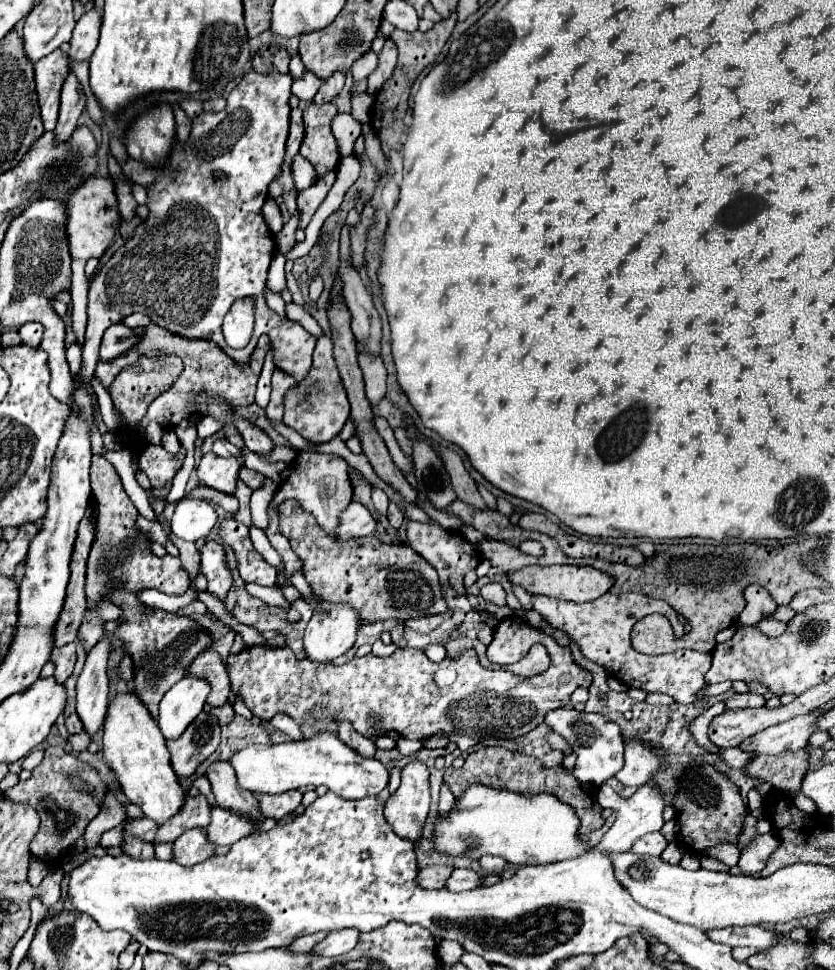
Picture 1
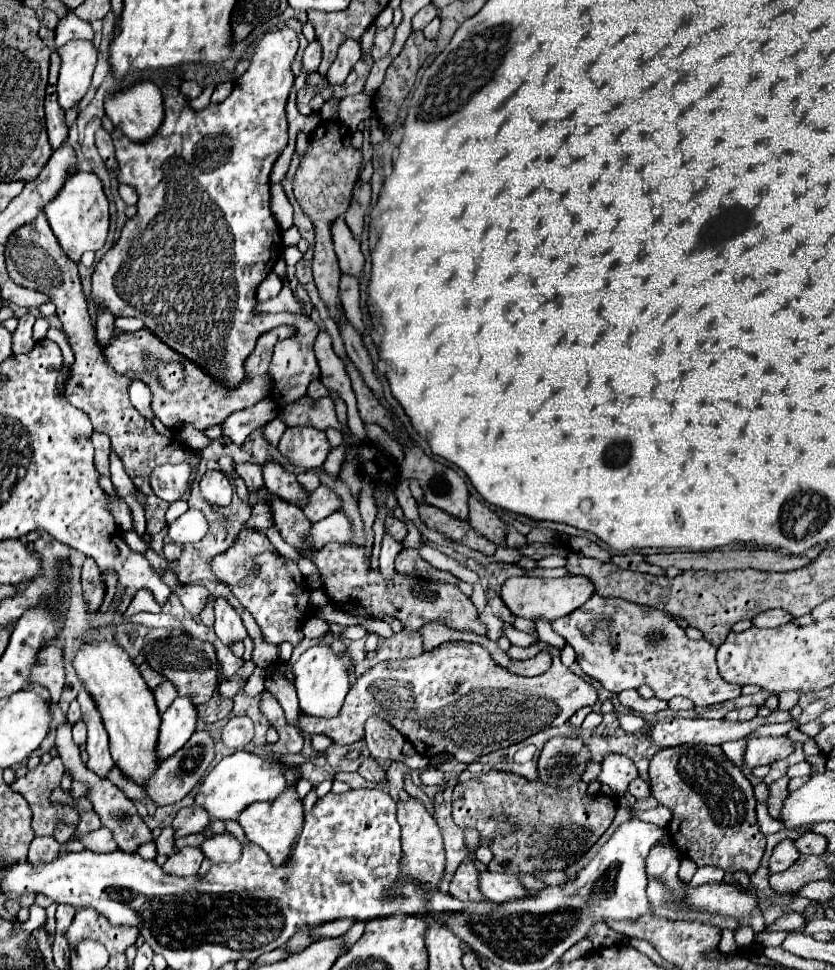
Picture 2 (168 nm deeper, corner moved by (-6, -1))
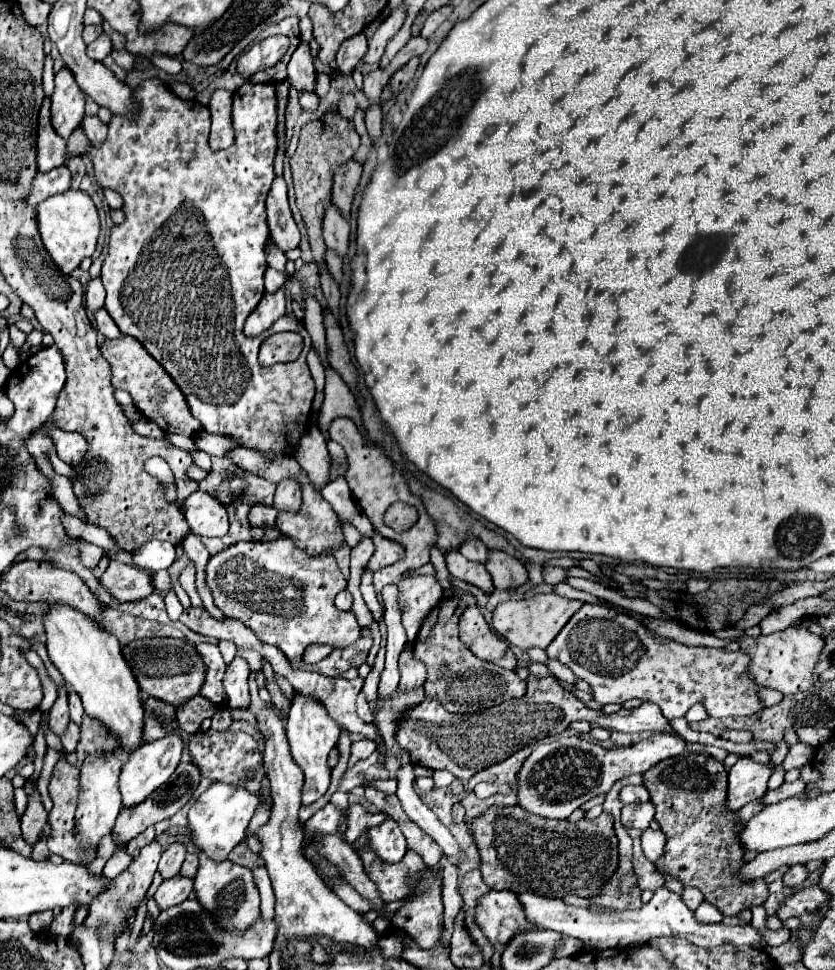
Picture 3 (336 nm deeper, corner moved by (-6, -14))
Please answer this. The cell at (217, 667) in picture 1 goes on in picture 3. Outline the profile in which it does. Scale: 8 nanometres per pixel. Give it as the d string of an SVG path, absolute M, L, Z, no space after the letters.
M135 639L123 647L123 657L129 663L143 693L163 699L173 707L185 705L189 699L199 695L205 683L205 663L199 651L185 639Z

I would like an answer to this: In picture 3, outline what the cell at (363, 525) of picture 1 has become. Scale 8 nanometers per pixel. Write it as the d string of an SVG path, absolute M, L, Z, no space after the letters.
M285 535L275 541L239 541L213 555L207 563L207 585L213 593L215 605L227 617L241 619L255 631L261 641L281 649L291 663L301 661L305 647L311 643L321 643L343 651L347 647L353 647L361 637L361 627L355 615L351 611L339 611L333 605L335 595L347 587L347 581L339 573L335 557L329 551L309 555Z

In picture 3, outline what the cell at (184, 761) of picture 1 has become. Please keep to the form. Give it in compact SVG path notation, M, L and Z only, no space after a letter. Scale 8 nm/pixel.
M179 763L175 773L167 779L167 783L163 783L157 791L153 791L145 801L141 801L139 805L135 807L123 807L119 811L119 817L117 817L117 823L113 827L113 835L117 835L121 841L129 841L133 837L137 837L139 833L143 833L147 827L151 825L157 825L159 821L165 821L165 819L171 819L193 795L193 791L197 789L201 781L201 771L193 765L193 763Z

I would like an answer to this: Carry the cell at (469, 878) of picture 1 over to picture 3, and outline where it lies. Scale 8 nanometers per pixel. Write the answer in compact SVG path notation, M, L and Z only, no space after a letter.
M659 887L653 893L653 899L635 911L613 911L613 913L591 913L585 907L565 905L561 899L549 899L533 893L519 893L519 903L529 923L541 929L553 929L569 937L577 937L583 941L587 949L611 949L611 947L627 947L631 943L647 943L651 937L683 937L701 947L717 947L717 945L751 945L763 943L761 935L751 925L729 927L725 923L701 923L695 913L683 903L681 895L669 891L667 887Z

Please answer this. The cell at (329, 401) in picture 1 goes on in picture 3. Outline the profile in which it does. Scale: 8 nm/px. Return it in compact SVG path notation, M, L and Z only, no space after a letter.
M293 477L281 479L281 483L277 485L277 491L275 491L273 507L279 511L293 511L299 505L301 505L301 485Z

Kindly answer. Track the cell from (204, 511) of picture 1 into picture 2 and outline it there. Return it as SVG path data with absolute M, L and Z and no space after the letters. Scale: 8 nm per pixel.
M187 510L181 518L169 524L167 536L175 544L189 544L199 542L207 534L207 520L199 510Z

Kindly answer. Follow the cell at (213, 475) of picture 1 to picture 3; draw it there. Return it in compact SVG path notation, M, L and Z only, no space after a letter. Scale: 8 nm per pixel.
M195 491L185 499L183 511L187 523L195 535L207 537L223 537L229 531L229 517L225 505L205 491Z

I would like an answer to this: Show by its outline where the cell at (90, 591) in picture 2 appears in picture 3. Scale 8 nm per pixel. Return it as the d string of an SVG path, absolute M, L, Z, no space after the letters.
M111 561L105 573L99 577L99 581L111 593L111 597L115 597L121 603L145 599L153 593L151 575L147 571L119 561Z

